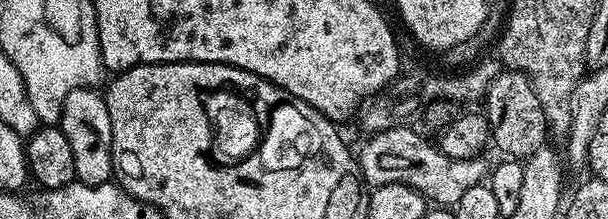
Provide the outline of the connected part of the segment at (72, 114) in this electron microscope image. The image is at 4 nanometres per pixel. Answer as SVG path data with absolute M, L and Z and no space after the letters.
M94 88L69 91L65 95L65 103L61 107L61 115L57 122L59 128L69 139L69 148L73 151L73 167L75 180L82 185L105 185L112 180L113 167L113 127L109 119L107 98Z

